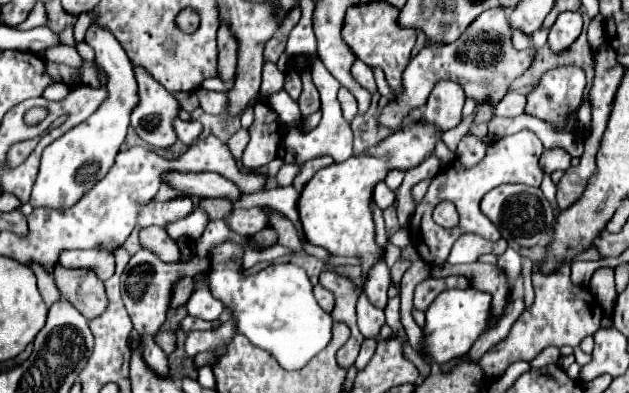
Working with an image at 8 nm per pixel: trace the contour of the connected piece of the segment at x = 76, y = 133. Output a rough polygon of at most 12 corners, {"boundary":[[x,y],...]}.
{"boundary":[[92,23],[100,109],[44,149],[32,207],[68,209],[114,165],[138,105],[134,67]]}

